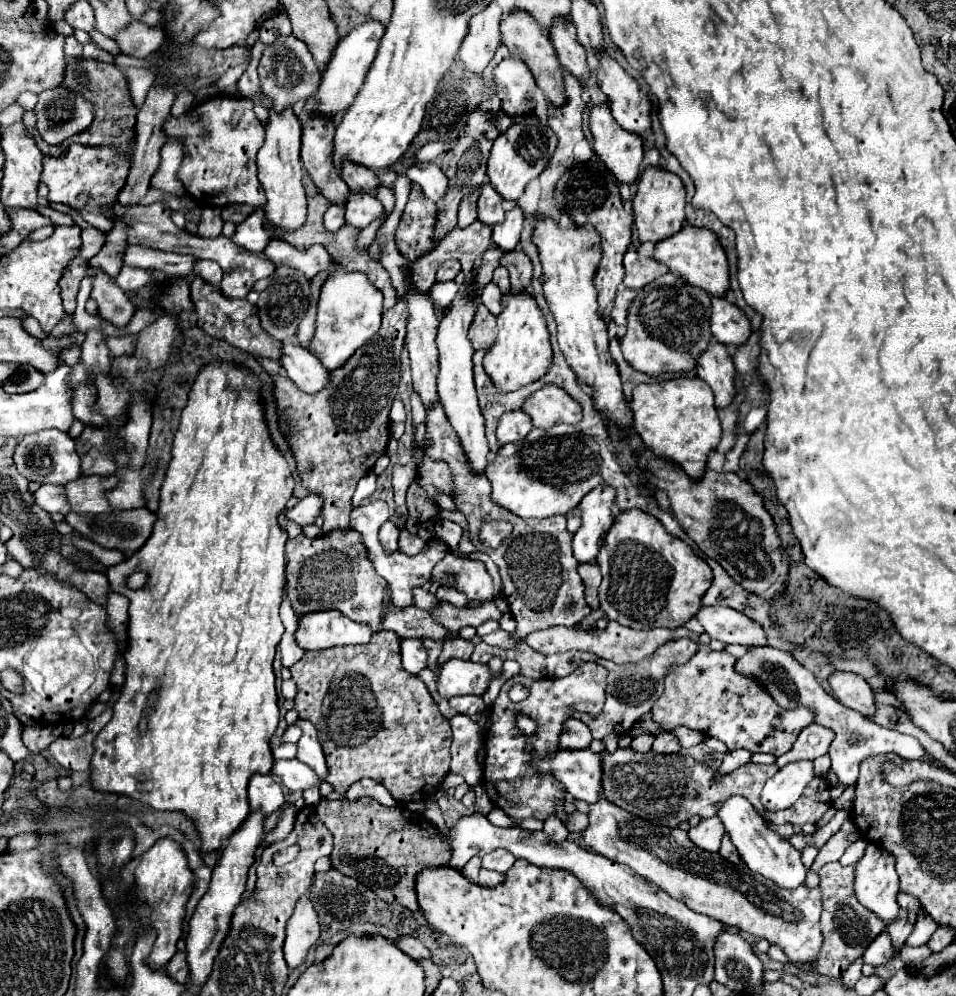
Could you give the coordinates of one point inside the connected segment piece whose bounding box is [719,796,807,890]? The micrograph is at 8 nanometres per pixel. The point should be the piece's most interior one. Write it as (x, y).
(764, 851)

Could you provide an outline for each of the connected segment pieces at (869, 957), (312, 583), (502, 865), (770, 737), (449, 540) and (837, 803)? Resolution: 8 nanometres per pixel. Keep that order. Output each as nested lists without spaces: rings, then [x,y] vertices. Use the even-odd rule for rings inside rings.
[[[883,932],[883,934],[877,936],[877,938],[871,942],[871,946],[865,950],[863,960],[865,960],[865,964],[871,964],[871,966],[885,966],[885,964],[889,964],[889,962],[899,954],[899,950],[901,950],[901,948],[895,948],[895,946],[891,944],[889,934]]]
[[[337,530],[323,534],[319,538],[307,538],[299,534],[287,542],[287,582],[289,600],[295,614],[315,612],[315,610],[339,610],[355,622],[367,624],[373,632],[383,630],[385,608],[397,610],[391,596],[385,600],[389,588],[387,582],[373,570],[367,550],[361,544],[361,534],[355,530]]]
[[[493,850],[483,856],[483,868],[495,870],[495,872],[507,872],[515,862],[515,856],[507,850]]]
[[[699,644],[699,652],[687,664],[671,670],[667,690],[651,710],[653,722],[665,732],[673,732],[677,726],[699,730],[705,736],[721,740],[727,750],[745,748],[749,752],[769,752],[775,756],[789,752],[799,732],[815,722],[813,710],[805,706],[795,710],[781,708],[755,678],[739,674],[735,662],[735,656],[715,652],[709,644]]]
[[[436,524],[435,534],[441,538],[452,550],[458,550],[458,544],[462,536],[462,528],[453,524]]]
[[[845,786],[843,794],[833,802],[833,806],[837,809],[851,811],[855,798],[854,786]]]

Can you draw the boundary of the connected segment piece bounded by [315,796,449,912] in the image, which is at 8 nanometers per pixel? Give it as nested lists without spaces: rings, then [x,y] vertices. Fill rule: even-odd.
[[[369,796],[357,800],[321,800],[315,812],[333,834],[333,868],[371,886],[385,902],[401,904],[413,912],[419,910],[415,894],[417,874],[425,868],[449,864],[449,850],[441,842],[439,828],[423,814],[419,816],[399,806],[387,808]]]

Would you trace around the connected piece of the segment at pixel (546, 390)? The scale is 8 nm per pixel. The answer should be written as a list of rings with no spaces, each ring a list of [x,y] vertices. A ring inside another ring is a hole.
[[[545,384],[521,408],[531,416],[535,428],[551,428],[559,422],[577,424],[583,418],[581,406],[555,384]]]

